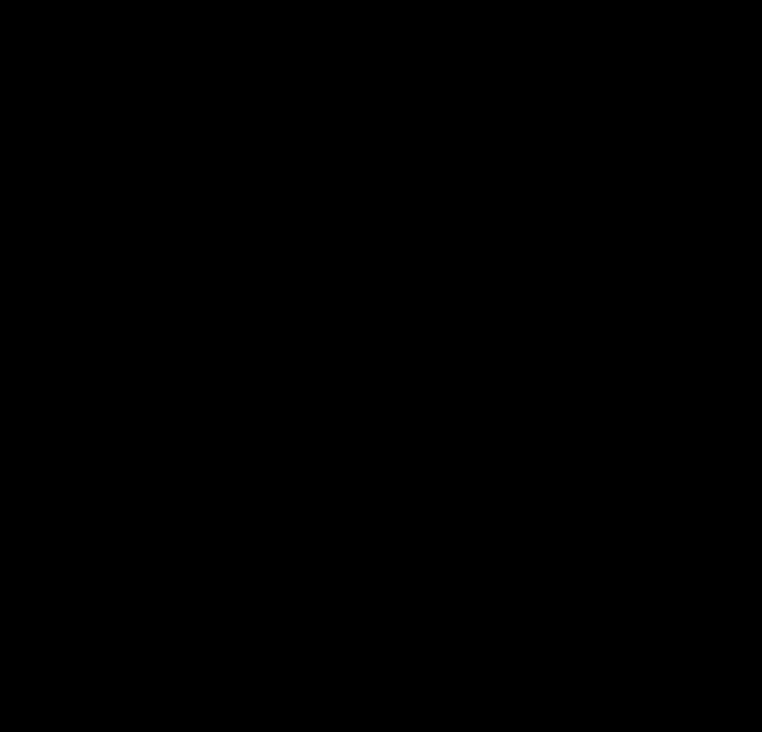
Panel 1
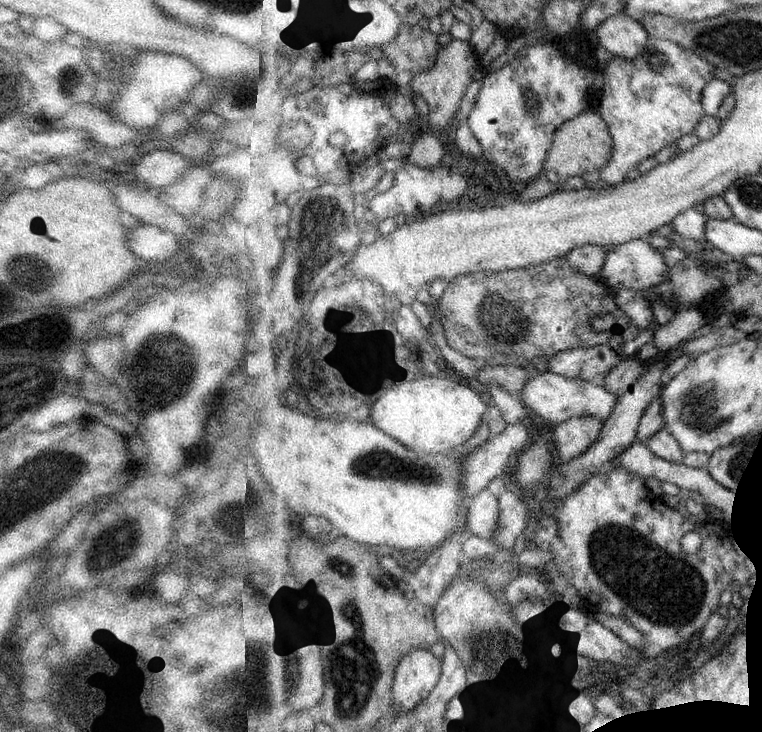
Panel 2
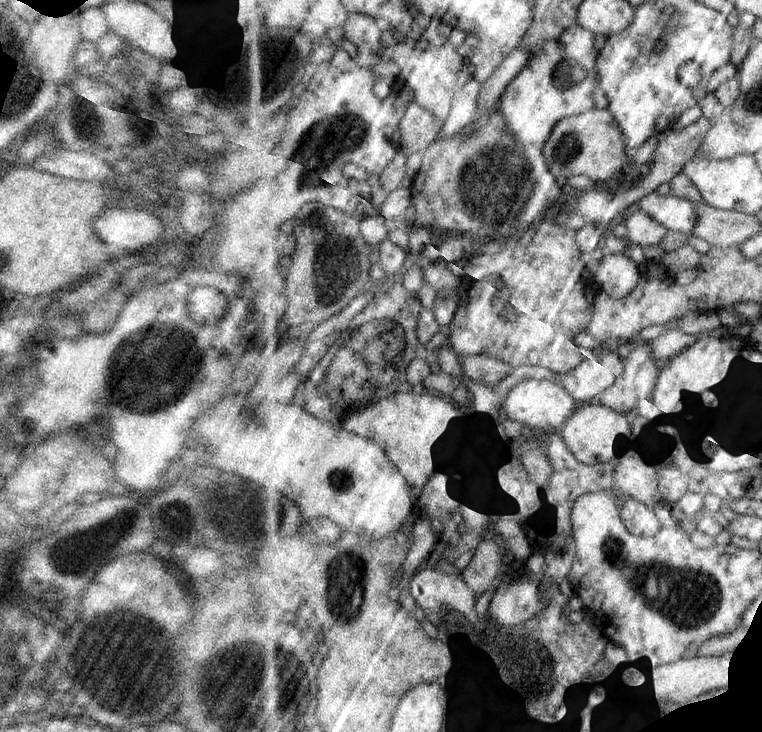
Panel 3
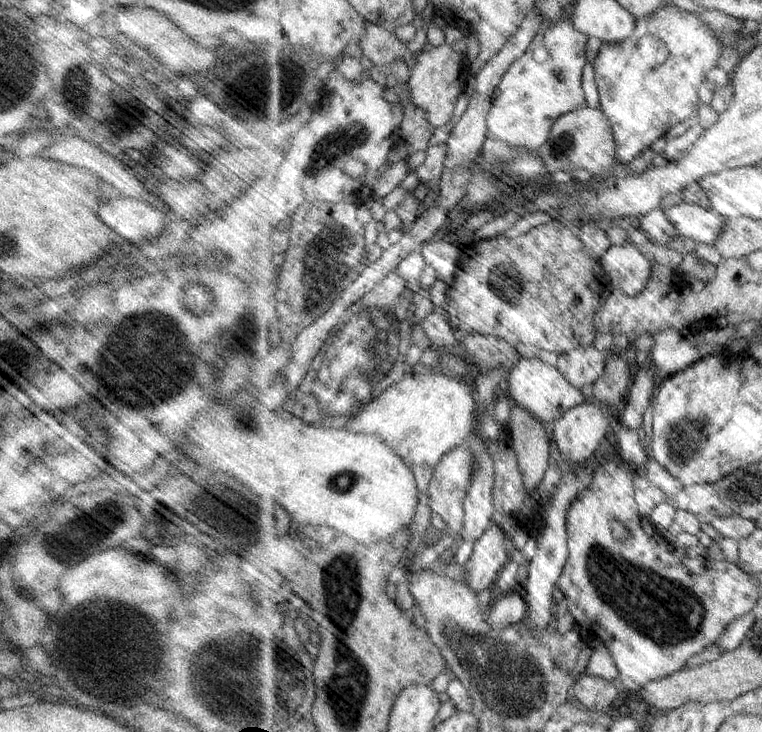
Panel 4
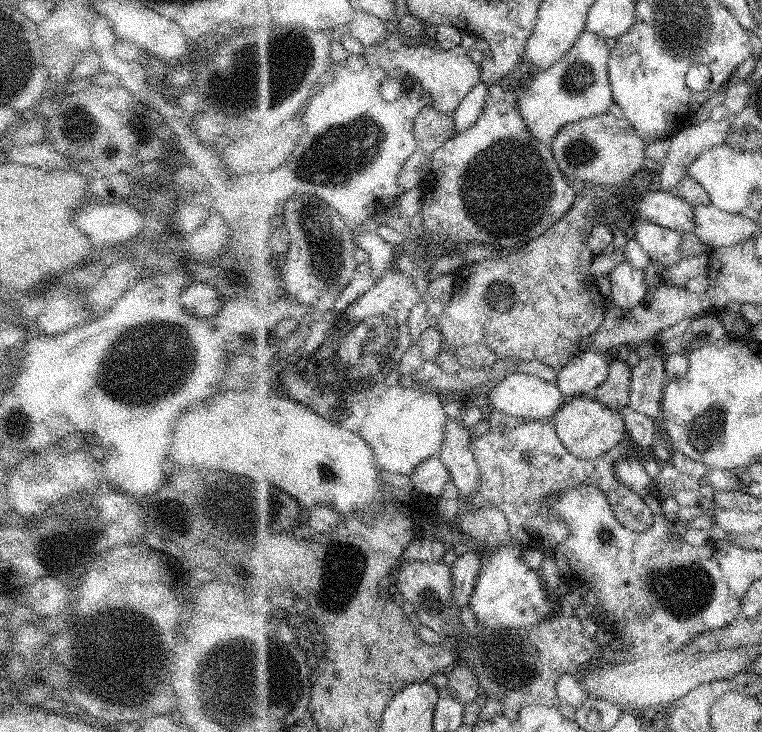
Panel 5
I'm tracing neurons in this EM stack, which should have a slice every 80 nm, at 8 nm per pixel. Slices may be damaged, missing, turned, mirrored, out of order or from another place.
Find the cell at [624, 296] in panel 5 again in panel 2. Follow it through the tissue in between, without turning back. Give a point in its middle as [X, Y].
[636, 267]

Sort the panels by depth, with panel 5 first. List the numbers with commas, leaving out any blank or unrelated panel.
5, 3, 4, 2

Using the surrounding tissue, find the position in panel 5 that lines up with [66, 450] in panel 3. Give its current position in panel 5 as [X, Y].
[58, 446]

